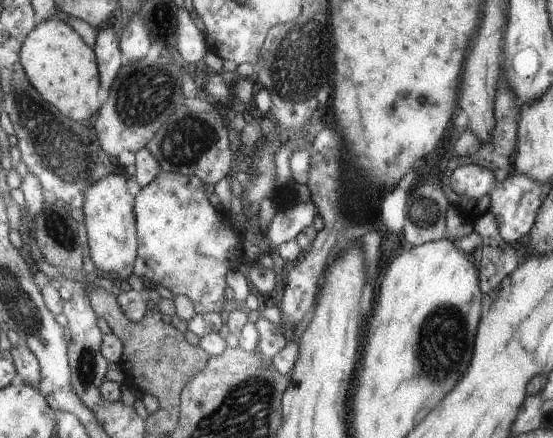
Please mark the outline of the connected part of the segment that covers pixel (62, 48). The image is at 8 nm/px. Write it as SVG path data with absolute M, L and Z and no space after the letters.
M57 16L38 22L28 33L20 49L20 64L40 96L54 105L63 115L82 123L98 112L98 70L92 48Z

